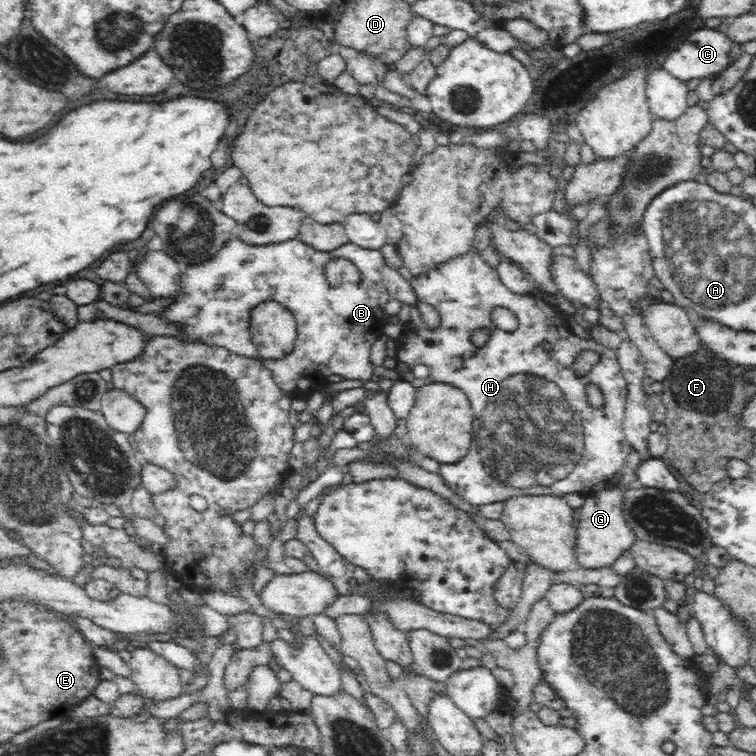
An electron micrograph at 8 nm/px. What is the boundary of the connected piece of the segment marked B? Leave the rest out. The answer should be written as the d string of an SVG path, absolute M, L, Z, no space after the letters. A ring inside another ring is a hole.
M234 235L232 240L227 240L222 248L214 254L210 259L199 263L199 264L190 264L189 266L182 266L179 264L180 271L177 274L177 290L174 291L170 295L162 295L162 300L166 300L166 304L162 304L162 310L158 310L158 312L153 312L152 315L155 315L156 318L163 320L167 324L171 324L173 328L175 328L175 333L173 334L173 338L177 340L180 344L185 343L198 343L203 344L204 346L214 346L224 348L237 354L238 356L243 356L244 358L253 360L258 364L261 364L266 370L271 372L272 378L274 382L278 385L278 388L282 390L282 392L286 393L286 396L290 397L292 400L294 399L304 399L306 401L310 400L314 395L317 394L317 391L320 391L322 387L327 385L328 378L332 376L332 374L338 374L346 379L362 379L368 380L373 375L373 366L370 362L370 352L372 352L372 345L381 335L384 334L384 328L386 328L386 304L390 302L391 296L390 291L386 288L386 285L383 283L382 277L380 276L380 267L385 263L384 256L382 256L382 252L380 250L371 250L370 248L361 248L358 244L353 244L352 242L348 242L335 250L330 252L322 252L320 250L314 249L312 246L305 244L304 241L300 240L300 238L294 238L290 240L278 241L274 244L250 244L240 237ZM330 258L346 258L354 264L358 265L358 268L362 270L364 273L364 284L360 286L360 288L356 288L355 286L340 286L340 288L332 288L328 281L324 276L324 267L326 262L330 260ZM262 301L276 301L286 305L292 314L295 316L297 322L297 331L298 331L298 342L296 342L296 348L294 348L294 352L288 358L284 358L284 360L274 360L270 361L268 359L264 359L262 355L256 350L256 347L253 346L250 340L250 335L248 332L249 325L249 314L250 311Z

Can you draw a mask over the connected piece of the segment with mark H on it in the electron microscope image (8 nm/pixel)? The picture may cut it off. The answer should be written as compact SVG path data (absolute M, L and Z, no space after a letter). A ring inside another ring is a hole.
M471 249L471 250L470 250L470 252L469 252L469 254L468 254L468 255L467 255L467 256L462 256L462 257L461 257L461 258L460 258L460 259L457 259L457 260L452 260L452 262L450 262L450 263L448 263L448 264L445 264L445 266L444 266L444 267L440 267L440 268L438 268L438 270L437 270L437 271L432 271L432 272L429 272L429 274L428 274L428 275L418 275L418 276L417 276L417 277L416 277L416 276L414 276L414 277L413 277L413 278L412 278L412 279L410 279L410 280L409 280L409 283L410 283L410 284L411 284L411 287L412 287L412 288L413 288L413 293L414 293L414 294L415 294L415 299L414 299L414 302L413 302L413 303L410 303L410 304L409 304L409 306L410 306L410 318L409 318L409 321L407 321L407 322L406 322L406 324L405 324L405 325L404 325L404 328L403 328L403 331L402 331L402 334L401 334L401 335L400 335L400 336L399 336L399 337L398 337L398 338L397 338L397 339L396 339L396 347L397 347L397 349L396 349L396 350L395 350L395 354L396 354L396 355L395 355L395 356L394 356L394 357L395 357L395 360L396 360L396 361L397 361L397 362L398 362L398 363L397 363L397 364L396 364L396 369L397 369L397 371L398 371L398 373L399 373L399 380L402 380L402 381L404 381L404 382L408 382L408 383L410 383L410 384L411 384L411 385L412 385L412 386L413 386L413 387L414 387L414 388L416 388L416 389L418 389L418 388L422 388L422 386L426 386L426 385L428 385L428 384L430 384L430 383L440 383L440 384L450 384L450 385L452 385L452 386L455 386L455 387L456 387L456 388L459 388L459 389L460 389L460 390L462 390L462 392L464 392L464 395L465 395L465 396L466 396L466 397L467 397L467 400L468 400L468 401L469 401L469 402L470 402L470 405L471 405L471 407L472 407L472 410L473 410L473 411L474 411L474 414L475 414L475 421L474 421L474 422L473 422L473 439L472 439L472 442L471 442L471 446L470 446L470 448L469 448L469 452L468 452L468 454L466 454L466 456L464 456L464 458L462 458L462 460L460 460L460 462L457 462L457 463L456 463L456 464L445 464L445 465L438 465L438 468L437 468L437 472L436 472L436 473L437 473L437 475L438 475L438 476L439 476L439 477L440 477L440 478L441 478L441 481L442 481L442 482L443 482L443 483L444 483L444 484L445 484L445 485L446 485L446 486L447 486L447 489L448 489L448 490L451 490L451 491L452 491L452 494L455 494L455 495L456 495L456 496L457 496L457 498L458 498L458 499L459 499L459 500L461 500L461 501L462 501L462 502L465 502L465 503L466 503L466 504L467 504L467 505L468 505L468 506L473 506L473 508L476 508L476 509L478 509L478 508L479 508L479 507L481 507L481 506L484 506L484 505L486 505L486 504L494 504L494 503L500 503L500 502L502 502L502 501L503 501L503 500L504 500L504 499L505 499L505 498L506 498L506 497L509 497L509 496L522 496L522 494L526 494L526 495L531 495L531 494L532 494L532 493L537 493L537 494L540 494L540 495L556 495L556 496L563 496L563 497L565 497L565 496L566 496L566 494L570 494L570 493L571 493L571 492L577 492L577 493L580 493L580 494L581 494L581 495L584 495L584 496L592 496L592 495L594 495L594 494L596 494L596 493L598 493L598 492L601 492L601 491L604 491L604 490L607 490L607 489L610 489L610 488L613 488L613 487L615 487L615 483L614 483L614 482L615 482L615 478L614 478L614 474L616 474L616 473L618 473L618 472L619 472L619 471L620 471L620 470L621 470L621 466L622 466L622 465L623 465L623 464L624 464L624 463L625 463L625 462L626 462L626 459L627 459L627 458L628 458L628 456L630 456L630 453L631 453L631 452L632 452L632 451L633 451L633 450L632 450L632 447L631 447L631 446L630 446L630 443L629 443L629 442L628 442L628 441L627 441L627 440L626 440L626 437L625 437L625 434L624 434L624 427L623 427L623 422L624 422L624 419L625 419L625 416L626 416L626 413L625 413L625 412L626 412L626 403L628 403L628 400L629 400L629 384L628 384L628 381L627 381L627 380L626 380L626 377L625 377L625 376L624 376L624 371L623 371L623 370L622 370L622 367L621 367L621 366L620 366L620 363L619 363L619 362L618 362L618 359L617 359L617 356L614 356L614 354L612 354L612 352L610 352L610 351L609 351L609 350L606 350L606 349L605 349L605 348L604 348L604 346L600 346L600 344L598 344L598 343L596 343L596 342L595 342L595 341L594 341L594 340L586 340L586 344L584 344L584 346L582 346L582 348L576 348L576 344L574 344L574 348L572 348L572 346L570 346L570 348L554 348L554 346L562 346L562 342L568 342L568 330L570 330L570 324L568 324L568 318L566 318L566 315L565 315L565 313L564 313L564 312L563 312L563 310L561 310L561 311L558 311L558 310L556 310L556 308L552 308L552 306L550 306L550 304L546 304L546 302L545 302L545 301L544 301L544 299L543 299L543 298L542 298L542 297L541 297L541 296L537 296L537 295L535 295L535 294L534 294L534 293L531 293L531 294L529 294L529 293L526 293L526 294L525 294L525 295L519 295L519 294L516 294L516 293L515 293L515 292L512 292L512 291L511 291L511 290L510 290L510 289L509 289L509 288L508 288L508 287L507 287L507 286L506 286L506 285L505 285L505 284L502 284L502 281L501 281L501 280L500 280L500 279L499 279L499 276L498 276L498 273L497 273L497 269L496 269L496 268L495 268L495 267L491 267L491 266L490 266L490 265L489 265L489 264L488 264L488 263L486 263L486 262L484 262L484 261L482 261L482 259L480 259L480 256L479 256L479 254L477 254L477 252L476 252L476 251L475 251L475 250L473 250L473 249ZM418 304L428 304L428 305L432 305L432 306L433 306L433 307L434 307L434 308L436 308L436 310L438 310L438 311L440 311L440 315L442 315L442 323L444 323L444 326L442 326L442 328L440 328L440 330L438 330L438 332L430 332L430 331L429 331L429 330L428 330L428 329L426 329L426 328L425 328L425 326L424 326L424 323L423 323L423 322L422 322L422 319L421 319L421 316L420 316L420 313L419 313L419 308L418 308ZM496 307L504 307L504 310L508 310L508 312L512 312L512 316L514 316L514 318L517 318L517 323L518 323L518 328L515 328L515 329L512 329L512 330L511 330L511 331L508 331L508 332L504 332L504 330L500 330L500 328L498 328L498 326L496 326L496 324L494 324L494 323L492 323L492 319L490 319L490 318L492 318L492 312L494 312L494 310L496 310ZM479 326L484 326L484 327L486 327L486 328L490 328L490 330L492 330L492 338L494 338L494 340L490 340L490 342L488 342L488 344L486 344L486 346L484 346L484 348L480 348L480 350L476 350L476 348L474 348L474 346L472 346L472 344L470 344L470 342L468 342L468 340L460 340L460 336L462 336L462 338L468 338L468 335L469 335L469 334L468 334L468 332L470 332L470 330L472 330L472 328L478 328L478 327L479 327ZM544 344L548 344L548 345L549 345L549 344L552 344L552 348L554 348L554 350L556 350L556 352L554 352L554 356L549 356L549 354L547 354L547 352L544 352L544 350L542 350L542 346L544 346ZM586 352L597 352L597 353L599 353L599 354L600 354L600 356L601 356L601 362L600 362L600 363L599 363L599 364L598 364L598 365L594 365L594 366L591 366L591 368L590 368L590 369L588 369L588 370L587 370L587 371L586 371L586 372L585 372L585 373L582 373L582 374L581 374L581 375L580 375L580 373L578 373L578 371L576 371L576 367L574 367L574 366L576 366L576 364L578 364L578 360L580 360L580 358L582 358L582 356L584 356L584 354L586 354ZM420 364L422 364L422 366L428 366L428 370L429 370L429 374L428 374L428 378L427 378L427 379L425 379L425 381L417 381L417 380L416 380L416 378L415 378L415 377L414 377L414 374L413 374L413 373L412 373L412 368L414 368L414 366L420 366ZM591 382L595 382L595 383L596 383L596 385L598 385L598 387L600 387L600 389L602 389L602 391L603 391L603 392L604 392L604 393L605 393L605 396L606 396L606 399L607 399L607 403L606 403L606 408L604 408L604 410L596 410L596 408L590 408L590 407L589 407L589 406L588 406L588 405L587 405L587 403L586 403L586 395L584 395L584 392L585 392L585 390L584 390L584 385L586 385L586 384L588 384L588 383L591 383Z

